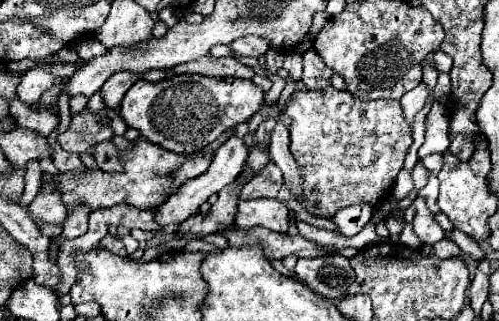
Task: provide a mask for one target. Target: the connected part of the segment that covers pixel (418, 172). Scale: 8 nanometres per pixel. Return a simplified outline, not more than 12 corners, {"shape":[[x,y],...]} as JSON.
{"shape":[[422,159],[414,165],[412,179],[414,191],[420,191],[428,183],[428,169]]}

